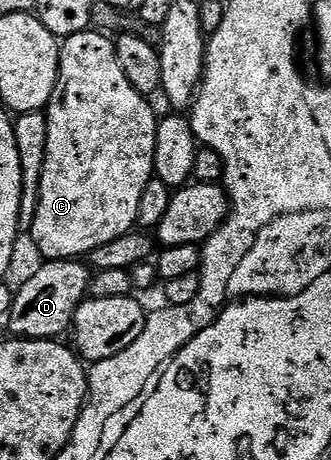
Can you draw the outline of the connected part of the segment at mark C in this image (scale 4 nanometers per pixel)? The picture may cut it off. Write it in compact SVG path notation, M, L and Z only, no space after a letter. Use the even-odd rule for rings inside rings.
M97 29L80 31L74 35L68 36L61 43L61 60L59 61L59 73L57 74L57 84L53 90L53 96L47 108L47 153L43 161L43 173L39 181L39 193L37 194L37 208L35 209L35 221L31 238L37 246L37 251L45 261L55 259L76 259L87 257L99 245L107 245L107 241L115 241L115 237L123 237L129 231L134 230L137 223L137 214L139 213L139 197L143 197L143 189L149 180L154 178L153 158L155 157L155 133L159 115L153 112L153 107L146 96L140 95L127 81L127 73L119 66L119 57L117 56L117 44L108 34L102 33Z

